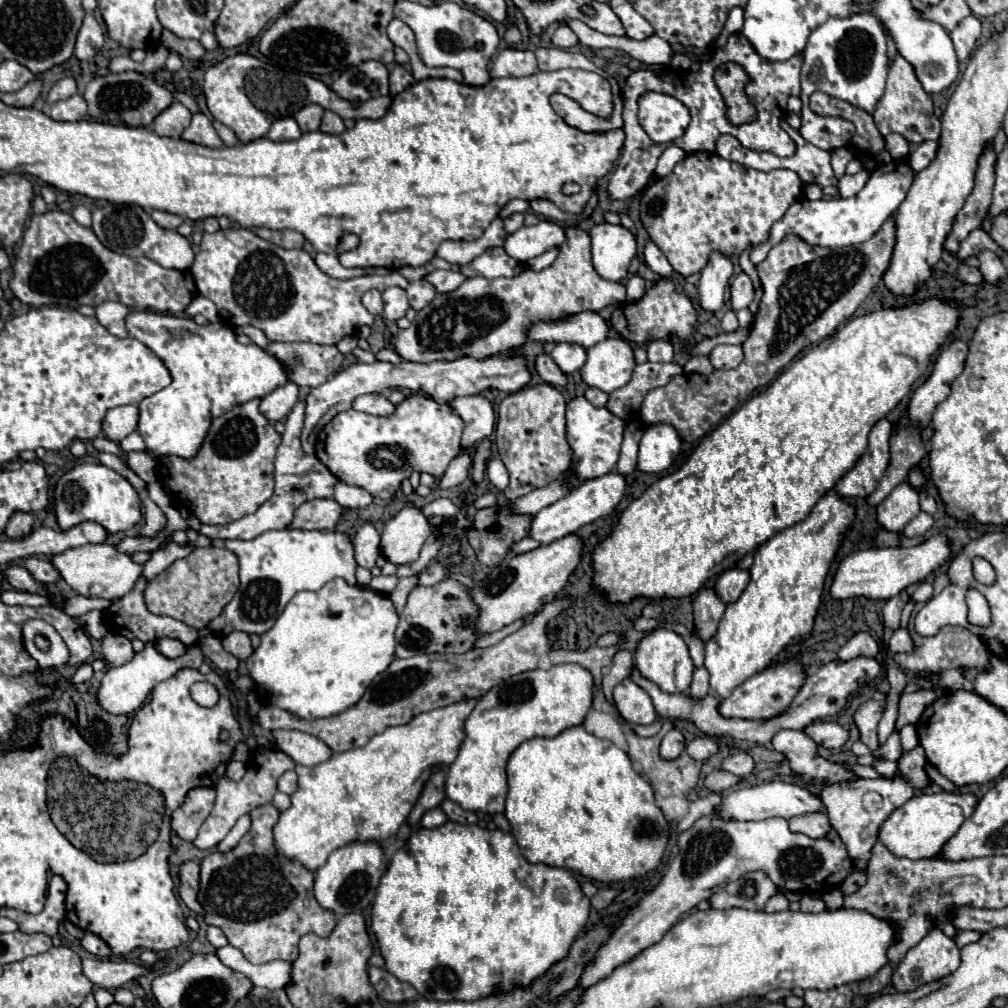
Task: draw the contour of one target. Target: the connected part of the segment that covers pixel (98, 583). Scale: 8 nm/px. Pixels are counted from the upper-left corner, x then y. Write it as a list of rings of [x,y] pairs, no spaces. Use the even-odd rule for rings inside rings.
[[[85,544],[79,548],[69,548],[61,554],[51,556],[51,564],[77,594],[87,598],[107,598],[107,600],[119,600],[121,596],[131,592],[135,580],[143,572],[143,566],[135,564],[129,554],[117,552],[117,548],[111,544]]]

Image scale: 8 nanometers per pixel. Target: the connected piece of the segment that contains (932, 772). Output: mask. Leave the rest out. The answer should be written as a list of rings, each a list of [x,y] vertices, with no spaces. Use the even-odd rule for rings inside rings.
[[[927,764],[927,774],[929,774],[929,778],[931,778],[935,784],[939,784],[943,790],[949,790],[949,792],[957,790],[957,788],[955,788],[955,784],[953,784],[953,782],[949,782],[945,776],[941,776],[941,774],[939,774],[939,770],[937,770],[937,768],[933,768],[931,764]]]

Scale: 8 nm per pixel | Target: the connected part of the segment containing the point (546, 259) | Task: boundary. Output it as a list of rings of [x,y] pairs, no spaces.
[[[553,248],[553,250],[549,250],[549,252],[545,252],[545,254],[541,254],[541,256],[537,256],[537,258],[533,258],[533,260],[527,260],[525,262],[525,266],[527,268],[531,268],[531,270],[535,270],[535,272],[539,272],[539,270],[543,270],[543,268],[547,268],[547,266],[551,266],[553,264],[553,260],[557,258],[557,248]]]

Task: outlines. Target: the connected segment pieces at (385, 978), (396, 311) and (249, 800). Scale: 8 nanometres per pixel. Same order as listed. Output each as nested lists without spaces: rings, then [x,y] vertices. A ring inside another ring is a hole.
[[[369,968],[369,980],[377,990],[379,998],[387,1002],[405,1002],[419,996],[411,984],[397,980],[393,974],[389,974],[383,968]]]
[[[387,288],[383,292],[383,304],[385,304],[385,310],[383,310],[383,316],[391,322],[399,320],[405,316],[407,308],[409,308],[409,298],[407,298],[407,292],[403,288]]]
[[[267,750],[267,752],[255,752],[253,754],[253,758],[247,764],[247,774],[239,782],[234,782],[226,776],[221,777],[219,782],[215,784],[215,792],[217,792],[215,806],[213,806],[211,814],[207,816],[207,820],[201,824],[199,834],[193,840],[193,846],[199,850],[215,848],[227,836],[227,832],[233,828],[233,824],[237,822],[239,816],[249,814],[253,808],[271,802],[273,794],[277,792],[279,776],[287,770],[293,770],[293,768],[295,768],[295,762],[289,756],[285,756],[279,750]]]

